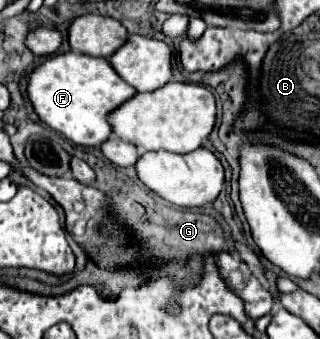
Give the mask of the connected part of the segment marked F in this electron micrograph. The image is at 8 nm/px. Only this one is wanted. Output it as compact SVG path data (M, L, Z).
M72 51L46 59L28 79L28 95L40 119L52 129L64 133L76 145L84 147L96 147L110 137L112 127L108 123L108 115L132 99L134 93L136 89L120 79L106 59L78 55Z

